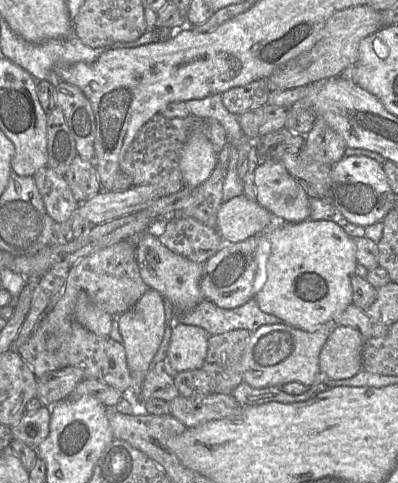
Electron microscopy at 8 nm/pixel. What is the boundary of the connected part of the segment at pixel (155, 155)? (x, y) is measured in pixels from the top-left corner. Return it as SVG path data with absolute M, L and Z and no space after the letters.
M157 113L138 131L120 162L120 171L132 178L133 186L156 185L164 191L164 196L182 190L185 183L180 170L180 154L193 133L203 133L216 153L220 153L227 143L226 132L216 119L201 119L191 114L185 118L166 118Z

